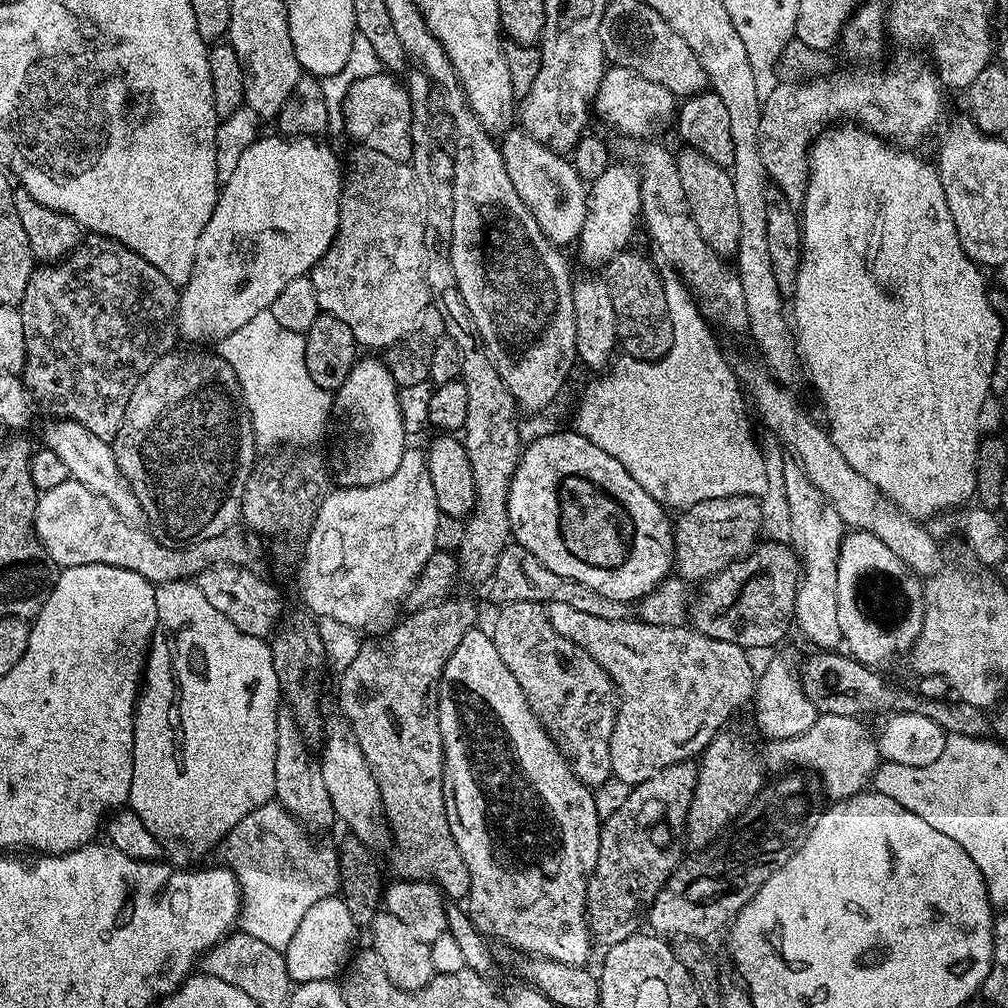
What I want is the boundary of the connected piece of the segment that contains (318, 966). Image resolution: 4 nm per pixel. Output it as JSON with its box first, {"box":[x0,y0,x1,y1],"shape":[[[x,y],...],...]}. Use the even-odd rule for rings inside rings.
{"box":[284,895,358,984],"shape":[[[339,895],[318,900],[307,910],[284,953],[287,973],[294,984],[333,981],[351,959],[358,929],[344,900]]]}

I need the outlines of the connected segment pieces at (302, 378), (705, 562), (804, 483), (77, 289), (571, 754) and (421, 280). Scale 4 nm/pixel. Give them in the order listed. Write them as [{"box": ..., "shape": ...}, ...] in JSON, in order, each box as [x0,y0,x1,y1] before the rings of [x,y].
[{"box":[218,310,333,447],"shape":[[[269,310],[254,314],[246,326],[218,341],[218,354],[234,370],[252,419],[252,435],[259,447],[312,446],[333,415],[333,393],[327,392],[306,370],[303,332],[286,330]]]},{"box":[674,496,764,582],"shape":[[[727,496],[726,498],[710,498],[697,504],[691,504],[689,508],[679,513],[680,517],[674,520],[674,535],[676,538],[676,555],[674,557],[674,572],[682,580],[689,582],[703,582],[726,570],[734,561],[747,556],[756,547],[760,536],[760,523],[764,516],[760,513],[761,501],[755,496]]]},{"box":[784,459,846,650],"shape":[[[795,459],[784,464],[784,504],[788,507],[788,536],[790,546],[800,560],[800,585],[796,595],[795,627],[816,644],[817,649],[832,650],[841,643],[838,626],[838,554],[846,535],[846,525],[838,518],[838,510],[810,482],[804,467]]]},{"box":[19,234,180,441],"shape":[[[88,234],[81,239],[80,245],[77,246],[69,256],[64,257],[59,262],[44,262],[39,266],[33,267],[30,274],[30,282],[26,282],[26,294],[20,299],[19,309],[22,314],[22,330],[24,331],[24,370],[22,373],[22,383],[28,389],[31,399],[45,400],[48,403],[48,408],[52,411],[51,415],[56,418],[67,418],[70,420],[77,420],[82,426],[86,426],[86,430],[90,430],[90,434],[98,434],[98,438],[112,441],[118,434],[118,426],[122,426],[122,418],[126,414],[126,402],[130,402],[130,394],[134,394],[134,386],[138,386],[138,382],[146,374],[146,370],[150,370],[150,366],[154,366],[154,362],[159,356],[164,356],[166,353],[173,351],[177,347],[178,329],[176,326],[176,308],[180,305],[180,297],[178,295],[177,285],[170,282],[170,278],[166,278],[166,274],[162,274],[162,270],[158,270],[158,266],[150,266],[150,262],[146,262],[146,258],[142,258],[134,250],[130,250],[126,246],[122,246],[117,240],[111,240],[108,236],[98,236],[95,234]]]},{"box":[490,602,618,785],"shape":[[[510,602],[499,605],[490,635],[502,662],[518,678],[534,714],[572,765],[572,772],[586,785],[613,779],[610,766],[610,734],[614,734],[618,697],[608,671],[582,646],[562,638],[548,617],[545,605]]]},{"box":[310,146,430,350],"shape":[[[356,146],[342,164],[340,185],[340,213],[338,230],[330,250],[322,254],[310,273],[314,282],[314,294],[318,294],[321,312],[339,318],[350,326],[357,345],[364,348],[387,350],[404,340],[418,326],[422,310],[430,307],[430,293],[426,282],[426,206],[422,198],[422,186],[414,178],[411,163],[403,164],[390,154],[382,154],[373,148]]]}]

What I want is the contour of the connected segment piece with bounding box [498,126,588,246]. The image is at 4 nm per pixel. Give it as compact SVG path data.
M519 126L509 128L499 137L498 143L506 174L510 174L510 182L514 182L518 198L526 202L545 238L557 246L575 245L580 238L582 221L586 218L588 190L575 172L571 159L550 150Z

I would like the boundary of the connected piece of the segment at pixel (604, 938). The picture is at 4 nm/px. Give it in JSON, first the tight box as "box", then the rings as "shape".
{"box":[586,760,700,946],"shape":[[[692,760],[666,766],[658,770],[658,774],[646,778],[646,782],[635,785],[629,791],[632,793],[609,816],[607,813],[603,817],[598,842],[598,862],[594,866],[592,877],[588,879],[586,913],[588,930],[597,945],[611,946],[618,942],[626,942],[626,938],[641,931],[642,921],[647,917],[654,898],[685,855],[690,802],[699,774],[700,769]]]}

